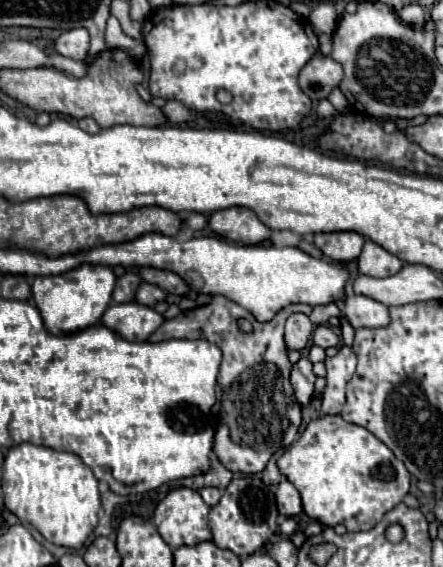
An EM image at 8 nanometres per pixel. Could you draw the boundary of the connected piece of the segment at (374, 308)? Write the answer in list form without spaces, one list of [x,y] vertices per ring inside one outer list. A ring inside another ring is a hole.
[[[348,294],[344,316],[354,330],[358,328],[384,328],[390,324],[390,310],[382,302],[362,296]]]

